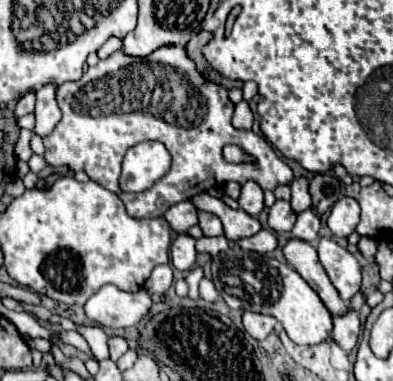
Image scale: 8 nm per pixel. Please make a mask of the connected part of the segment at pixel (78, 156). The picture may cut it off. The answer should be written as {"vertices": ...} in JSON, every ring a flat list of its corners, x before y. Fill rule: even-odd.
{"vertices":[[161,46,147,58,131,58,119,50,99,60,99,64,89,66,81,80,61,84,57,88,57,102,63,118,55,130,43,138,47,164,65,164,73,172,87,172,91,180,119,194,127,214,133,218,163,216,173,204,191,200,195,194,211,186,219,188,229,180,239,184,255,180,263,190,275,190,293,180,291,168,263,136,231,126,235,104,229,100,229,92,203,78,183,46],[191,80,205,82,205,96,191,86],[145,140,159,140,167,146,173,158,171,170,145,192,121,192,119,176,125,152],[227,144,239,146,253,162,227,162,223,158]]}

